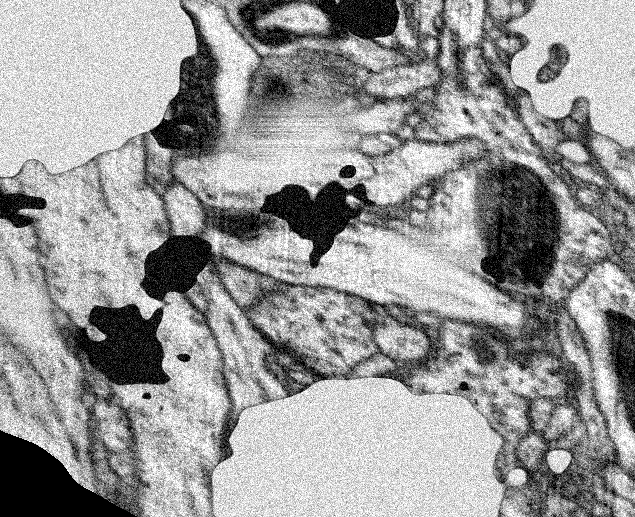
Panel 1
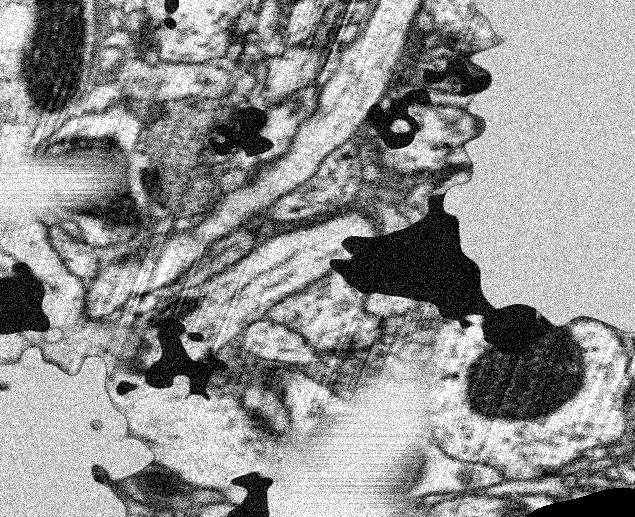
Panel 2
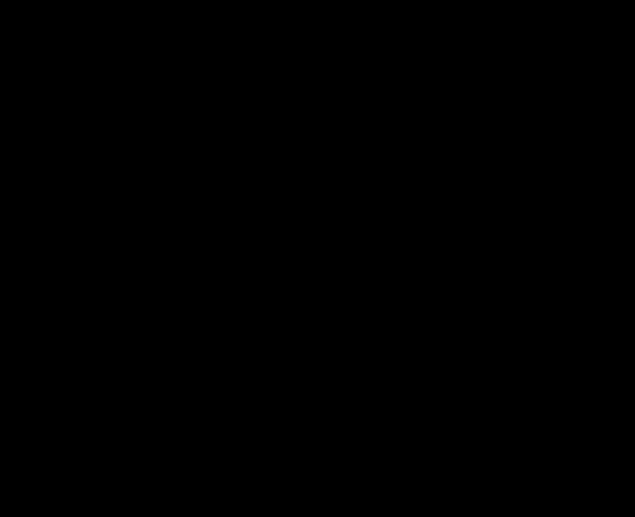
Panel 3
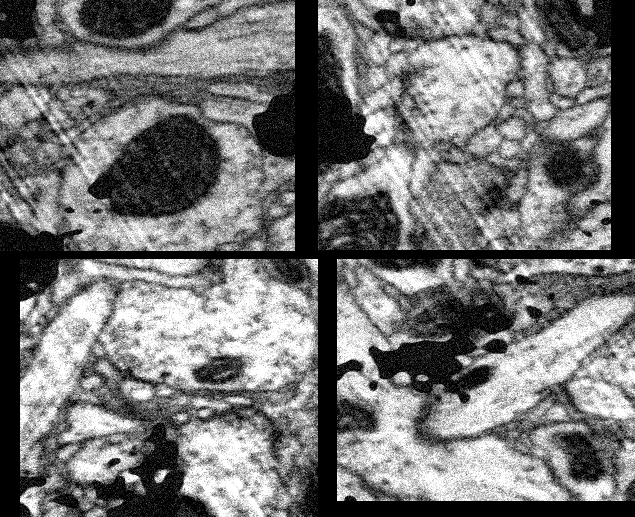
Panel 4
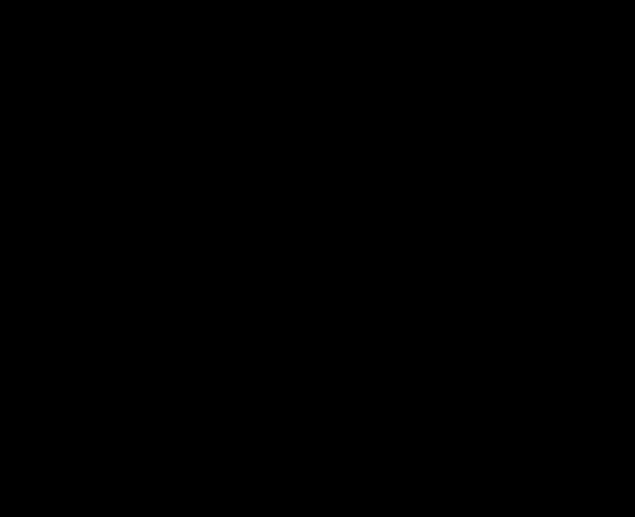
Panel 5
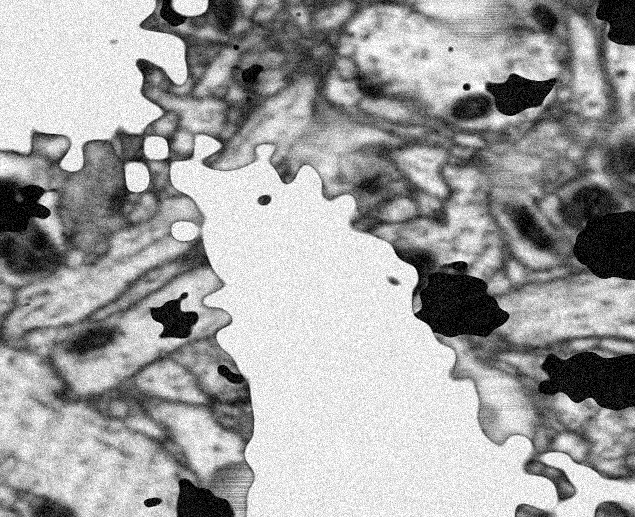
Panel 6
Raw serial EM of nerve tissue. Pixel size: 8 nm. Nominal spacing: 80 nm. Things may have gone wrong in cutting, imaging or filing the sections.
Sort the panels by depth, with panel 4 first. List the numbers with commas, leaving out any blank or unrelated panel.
4, 2, 6, 1

